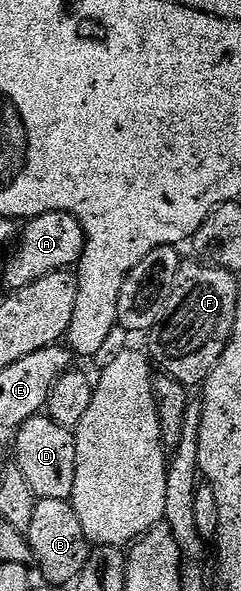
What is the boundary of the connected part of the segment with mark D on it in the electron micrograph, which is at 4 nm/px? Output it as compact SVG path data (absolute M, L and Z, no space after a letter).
M49 416L29 418L16 431L18 458L16 464L28 476L32 492L37 499L69 500L76 480L76 448L74 435L69 429L56 424Z

